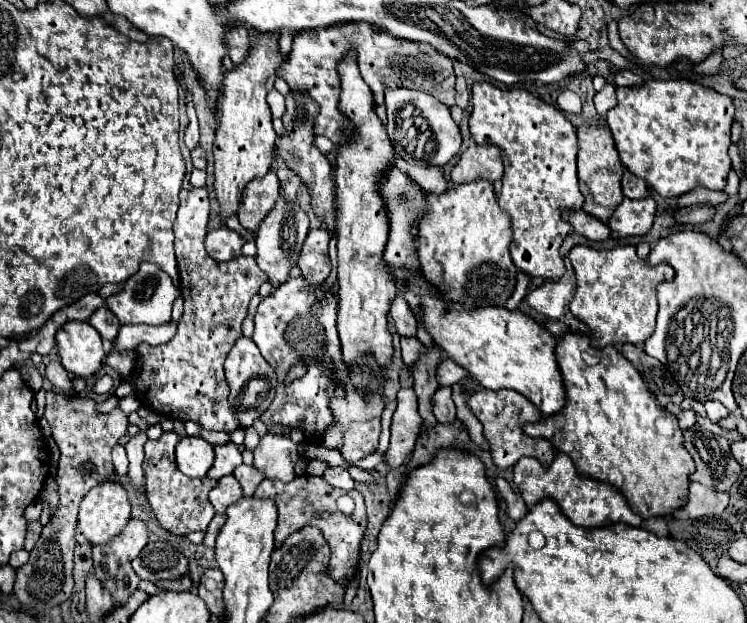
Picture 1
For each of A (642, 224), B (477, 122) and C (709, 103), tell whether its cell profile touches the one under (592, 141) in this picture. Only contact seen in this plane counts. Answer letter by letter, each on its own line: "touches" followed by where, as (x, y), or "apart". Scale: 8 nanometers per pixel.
A: touches (614, 210)
B: touches (577, 170)
C: touches (615, 145)

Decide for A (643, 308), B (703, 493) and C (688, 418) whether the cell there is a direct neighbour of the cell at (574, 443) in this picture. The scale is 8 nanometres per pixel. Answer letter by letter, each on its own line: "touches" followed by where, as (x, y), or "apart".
A: touches (607, 345)
B: touches (687, 494)
C: touches (675, 416)

